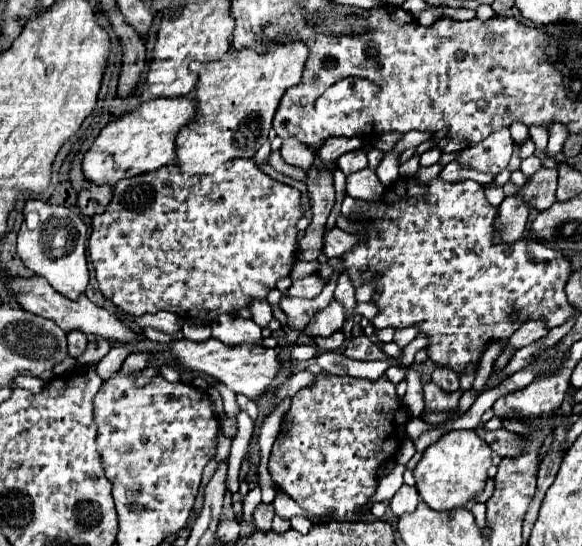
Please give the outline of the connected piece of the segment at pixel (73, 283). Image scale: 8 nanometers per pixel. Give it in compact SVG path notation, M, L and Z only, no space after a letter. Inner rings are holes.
M29 199L23 213L37 213L39 225L35 229L27 229L23 225L17 235L17 253L25 267L29 267L35 275L47 279L55 291L69 299L77 299L81 293L85 293L85 287L89 283L89 271L87 271L87 259L85 259L85 247L87 247L87 225L83 219L69 207L51 207L51 203L45 201L33 201Z

